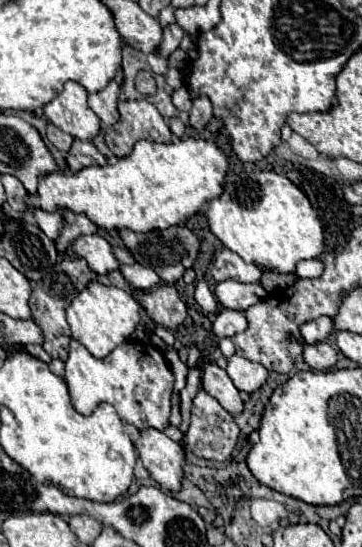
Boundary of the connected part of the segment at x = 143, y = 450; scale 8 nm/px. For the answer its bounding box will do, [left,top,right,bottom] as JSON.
[136,429,184,491]

